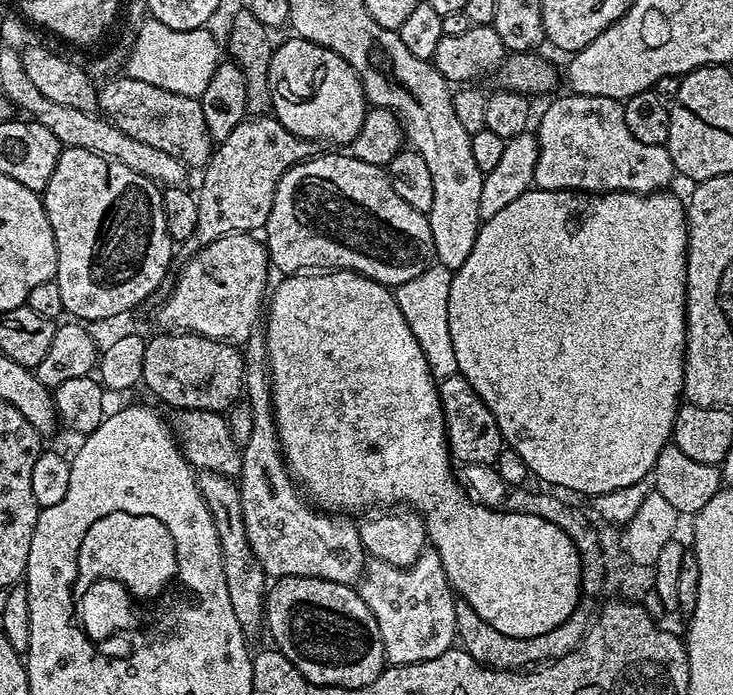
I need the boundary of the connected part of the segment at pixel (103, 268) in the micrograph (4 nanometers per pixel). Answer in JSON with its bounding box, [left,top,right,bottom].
[42,148,174,322]

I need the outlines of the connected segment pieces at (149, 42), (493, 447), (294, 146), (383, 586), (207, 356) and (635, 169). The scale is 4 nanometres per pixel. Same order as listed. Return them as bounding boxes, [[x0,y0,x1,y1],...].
[[126,18,222,97],[439,374,506,465],[178,115,318,258],[358,550,457,665],[142,331,244,413],[534,95,674,194]]

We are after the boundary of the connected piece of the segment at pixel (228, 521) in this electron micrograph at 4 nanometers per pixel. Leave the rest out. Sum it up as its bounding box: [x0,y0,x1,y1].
[196,470,266,638]

